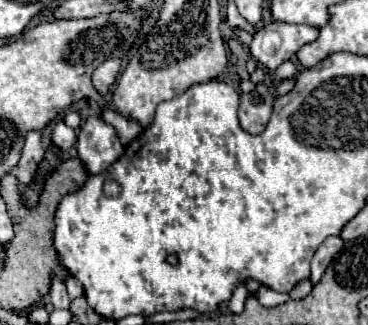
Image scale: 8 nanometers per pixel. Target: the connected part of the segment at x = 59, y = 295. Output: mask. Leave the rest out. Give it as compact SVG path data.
M54 275L52 281L50 281L50 291L48 291L48 297L52 301L52 305L56 309L68 309L70 305L70 297L66 293L66 285L64 285L64 279Z

